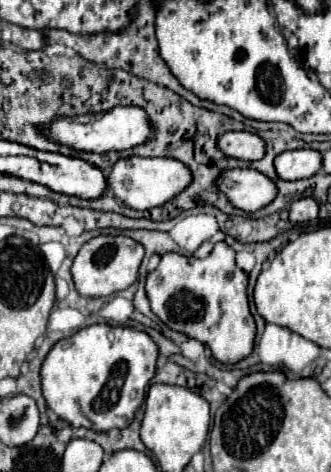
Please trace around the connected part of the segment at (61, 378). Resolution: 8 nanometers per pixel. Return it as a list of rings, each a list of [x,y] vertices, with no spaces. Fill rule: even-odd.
[[[92,324],[88,328],[78,330],[70,338],[62,338],[46,354],[40,368],[42,394],[46,398],[48,408],[54,410],[56,416],[68,422],[70,426],[84,426],[96,432],[106,432],[110,428],[126,428],[132,422],[138,406],[144,402],[146,388],[156,372],[156,360],[158,346],[146,332],[134,330],[130,326]]]

